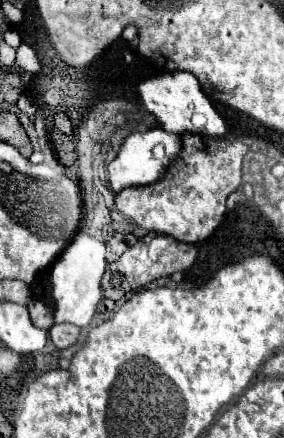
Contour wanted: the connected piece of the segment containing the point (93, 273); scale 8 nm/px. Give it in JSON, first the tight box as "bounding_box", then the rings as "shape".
{"bounding_box":[52,234,106,326],"shape":[[[78,234],[70,242],[70,246],[62,252],[62,256],[54,262],[52,266],[52,296],[56,302],[54,310],[54,324],[74,324],[74,326],[88,326],[96,306],[102,298],[102,288],[100,280],[106,270],[106,248],[100,240],[88,236],[88,234]]]}

